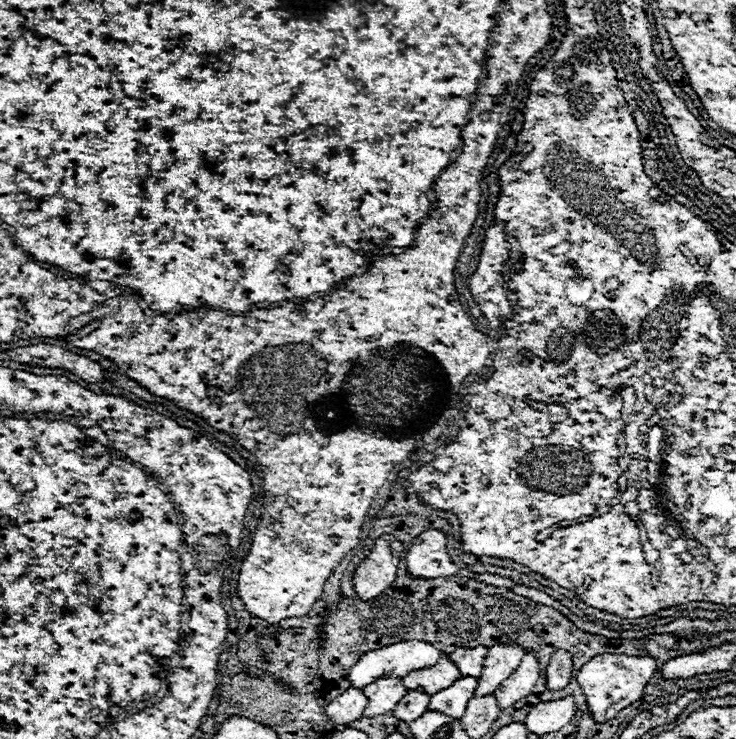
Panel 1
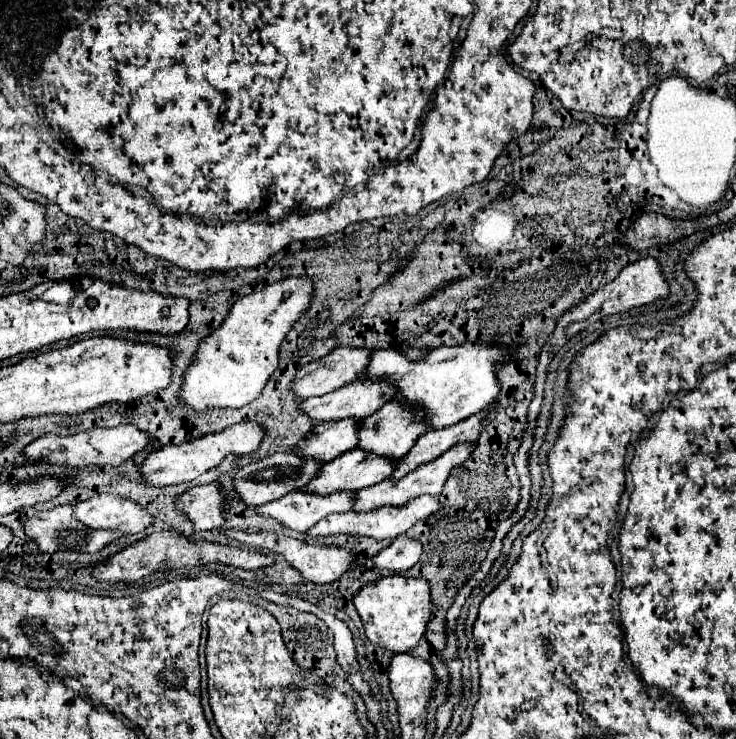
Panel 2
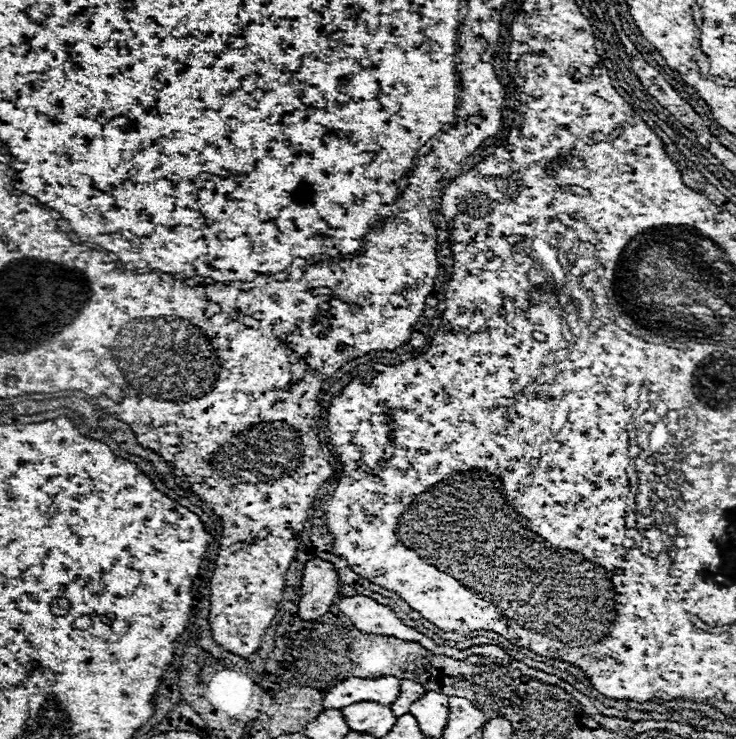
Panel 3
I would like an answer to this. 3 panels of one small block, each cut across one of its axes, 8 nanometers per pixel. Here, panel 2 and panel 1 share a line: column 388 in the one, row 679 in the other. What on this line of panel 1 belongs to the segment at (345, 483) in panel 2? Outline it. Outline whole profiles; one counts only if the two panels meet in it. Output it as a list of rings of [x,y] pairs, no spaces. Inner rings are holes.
[[[458,678],[450,688],[444,688],[430,696],[428,710],[436,710],[460,720],[476,686],[478,686],[476,678]]]

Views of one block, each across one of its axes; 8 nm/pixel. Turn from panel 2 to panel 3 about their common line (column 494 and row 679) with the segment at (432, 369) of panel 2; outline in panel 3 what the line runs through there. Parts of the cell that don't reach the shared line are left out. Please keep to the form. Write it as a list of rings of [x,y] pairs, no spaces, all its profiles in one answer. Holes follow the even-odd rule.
[[[382,676],[376,680],[368,678],[346,678],[336,684],[322,700],[322,708],[344,708],[352,702],[384,702],[390,704],[400,694],[400,680],[394,676]]]

